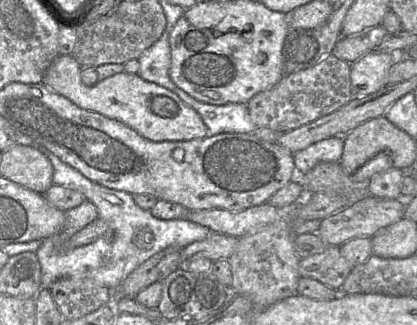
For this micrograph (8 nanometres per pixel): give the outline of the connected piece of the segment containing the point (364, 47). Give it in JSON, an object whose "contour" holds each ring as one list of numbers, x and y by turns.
{"contour":[[377,25,349,37,341,37,336,42,332,55,352,64,365,54,377,49,387,33,382,25]]}

